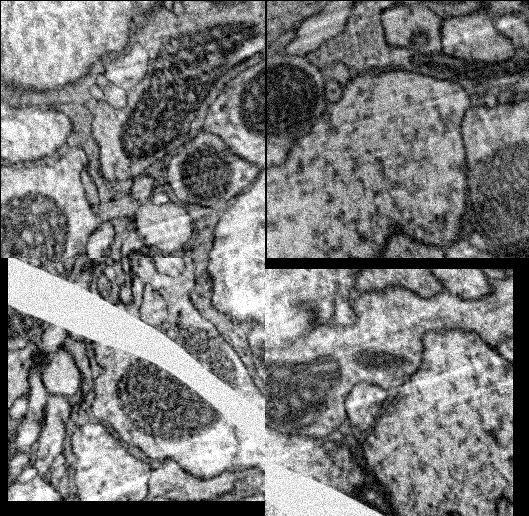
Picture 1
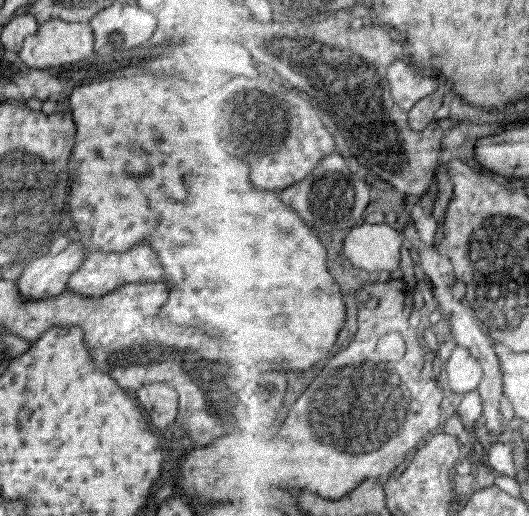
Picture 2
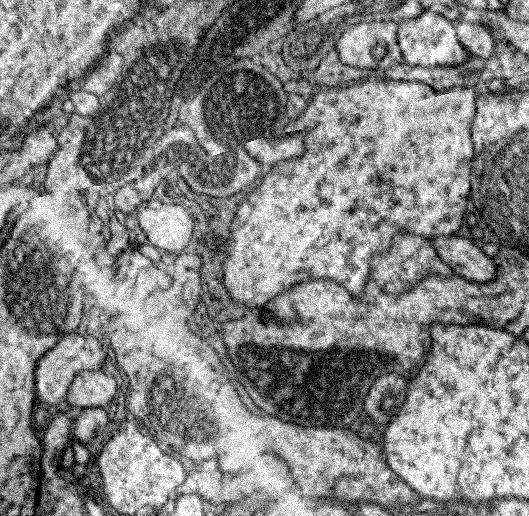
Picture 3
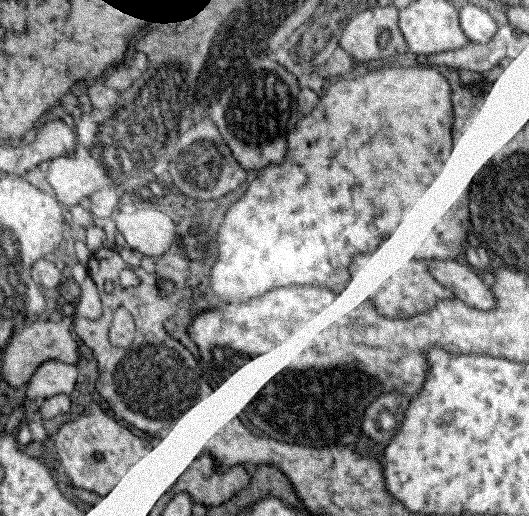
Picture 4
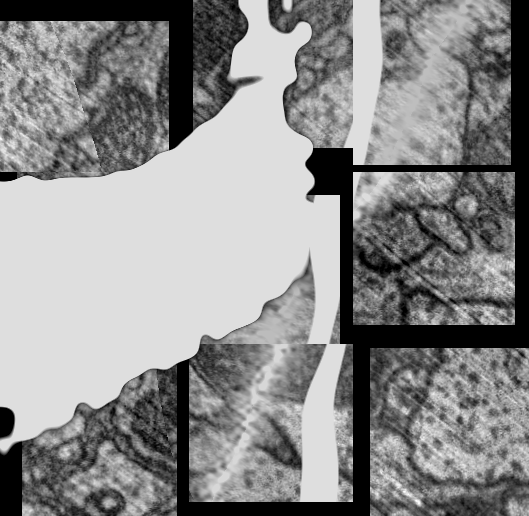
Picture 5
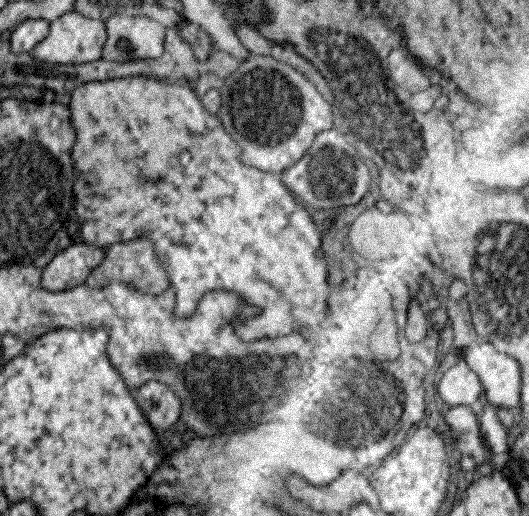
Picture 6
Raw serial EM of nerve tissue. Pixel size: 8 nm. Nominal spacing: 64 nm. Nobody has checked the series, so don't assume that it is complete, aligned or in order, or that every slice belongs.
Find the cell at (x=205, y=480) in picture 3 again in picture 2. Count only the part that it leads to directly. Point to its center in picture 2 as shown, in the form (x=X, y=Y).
(x=368, y=498)

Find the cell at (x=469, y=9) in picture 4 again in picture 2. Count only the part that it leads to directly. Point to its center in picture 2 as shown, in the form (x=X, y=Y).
(x=13, y=35)

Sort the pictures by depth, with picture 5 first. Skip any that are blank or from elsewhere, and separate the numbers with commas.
5, 4, 3, 6, 1, 2

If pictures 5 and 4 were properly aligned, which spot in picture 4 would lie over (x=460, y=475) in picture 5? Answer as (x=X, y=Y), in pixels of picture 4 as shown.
(x=438, y=501)

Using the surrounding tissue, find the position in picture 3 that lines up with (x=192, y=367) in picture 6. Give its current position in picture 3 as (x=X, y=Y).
(x=350, y=360)

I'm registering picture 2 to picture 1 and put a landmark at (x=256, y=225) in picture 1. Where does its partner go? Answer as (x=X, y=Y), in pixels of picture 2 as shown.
(x=280, y=248)

